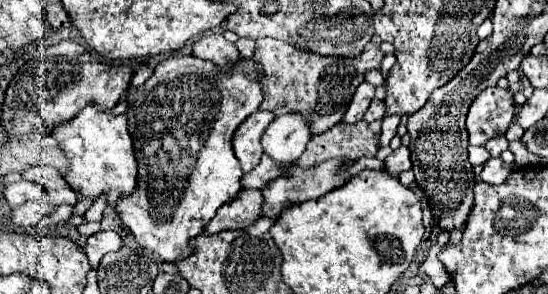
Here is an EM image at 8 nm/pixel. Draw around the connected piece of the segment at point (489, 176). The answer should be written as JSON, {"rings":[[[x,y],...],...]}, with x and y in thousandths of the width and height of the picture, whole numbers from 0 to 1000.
{"rings":[[[894,537],[883,558],[876,605],[891,626],[912,626],[912,619],[923,619],[923,605],[927,605],[927,592],[934,592],[934,578],[938,578],[938,565],[923,558],[916,537]]]}

